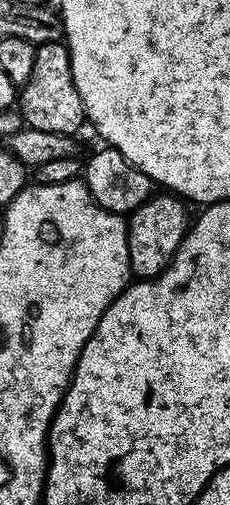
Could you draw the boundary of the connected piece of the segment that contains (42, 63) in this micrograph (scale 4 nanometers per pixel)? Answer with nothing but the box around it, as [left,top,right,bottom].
[20,42,87,136]

